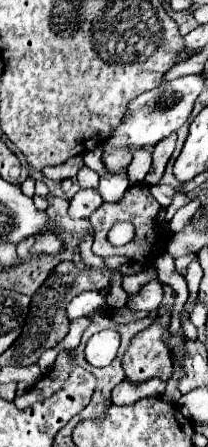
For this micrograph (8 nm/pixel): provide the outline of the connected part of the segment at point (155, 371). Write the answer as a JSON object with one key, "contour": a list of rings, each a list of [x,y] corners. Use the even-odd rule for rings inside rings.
{"contour":[[[162,315],[154,325],[140,331],[122,357],[122,367],[130,383],[148,379],[168,381],[172,377],[172,355],[162,343],[162,329],[168,327],[170,315]]]}

